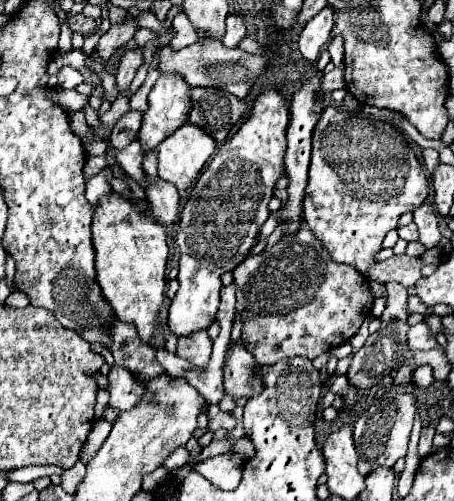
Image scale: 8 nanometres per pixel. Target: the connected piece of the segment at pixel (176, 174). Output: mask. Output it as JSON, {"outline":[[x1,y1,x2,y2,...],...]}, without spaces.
{"outline":[[186,123,170,137,166,137,158,147,158,173,162,179,174,183,180,193,186,193,194,187,204,163,210,159,214,149,216,149,216,141,208,133,204,133,200,127]]}

